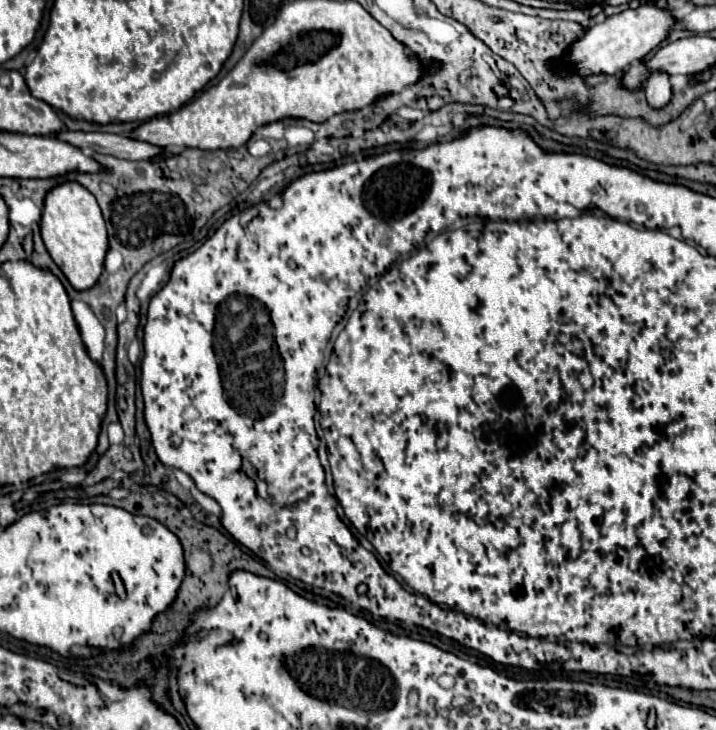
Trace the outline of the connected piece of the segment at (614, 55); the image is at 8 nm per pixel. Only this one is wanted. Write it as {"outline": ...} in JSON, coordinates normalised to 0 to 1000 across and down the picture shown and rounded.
{"outline":[[[895,7],[890,12],[873,12],[870,18],[853,21],[842,32],[823,37],[817,51],[800,59],[795,78],[789,78],[789,86],[800,86],[811,105],[820,105],[828,100],[845,100],[845,103],[867,100],[870,95],[878,92],[878,86],[898,81],[909,67],[926,59],[932,48],[943,40],[943,34],[946,34],[943,21],[915,7]]]}

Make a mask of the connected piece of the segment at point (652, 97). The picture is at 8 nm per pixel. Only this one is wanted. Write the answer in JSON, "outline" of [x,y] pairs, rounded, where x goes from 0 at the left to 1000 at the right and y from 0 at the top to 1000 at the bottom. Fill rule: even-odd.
{"outline":[[[909,97],[901,111],[901,130],[909,147],[926,147],[937,136],[937,111],[929,97]]]}

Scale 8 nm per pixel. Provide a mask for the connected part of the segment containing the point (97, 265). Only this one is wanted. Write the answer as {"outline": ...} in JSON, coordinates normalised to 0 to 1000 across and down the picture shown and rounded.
{"outline":[[[88,248],[66,262],[54,308],[68,349],[85,366],[96,388],[110,399],[130,393],[141,377],[149,344],[149,314],[135,273],[108,248]]]}

